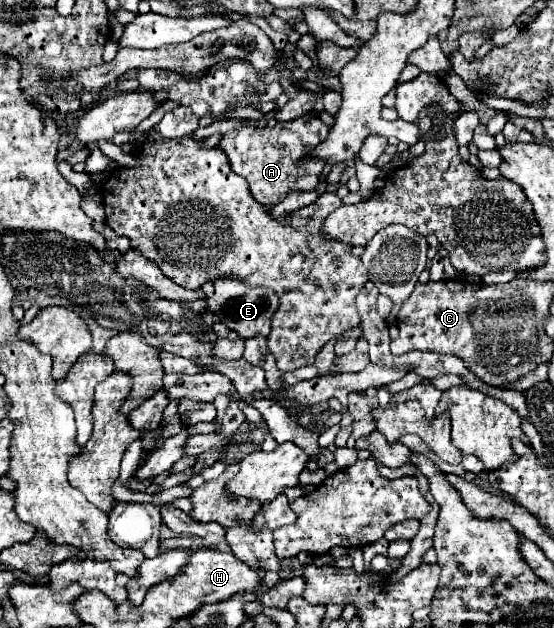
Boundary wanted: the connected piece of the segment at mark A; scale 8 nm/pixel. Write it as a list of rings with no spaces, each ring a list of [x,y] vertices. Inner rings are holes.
[[[299,116],[287,122],[277,120],[273,128],[247,126],[231,130],[221,138],[219,148],[227,154],[233,172],[249,182],[253,198],[263,206],[273,206],[281,202],[289,192],[293,192],[293,188],[297,188],[297,180],[301,178],[301,168],[297,168],[295,162],[303,154],[309,154],[311,148],[317,146],[327,136],[327,130],[329,126],[325,126],[319,118]]]

